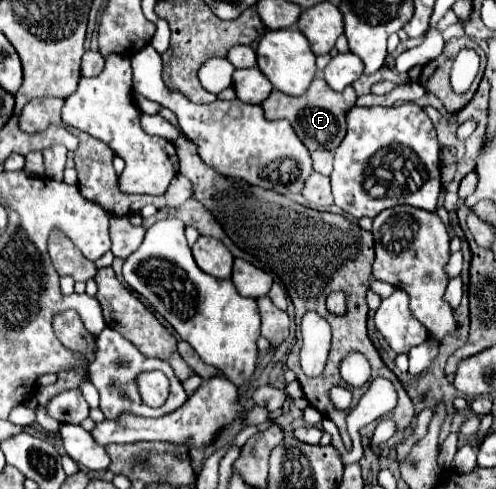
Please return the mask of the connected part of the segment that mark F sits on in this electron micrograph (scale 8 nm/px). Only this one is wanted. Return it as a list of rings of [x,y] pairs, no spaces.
[[[316,77],[304,95],[290,97],[286,93],[272,91],[270,97],[262,103],[262,107],[264,107],[266,119],[288,119],[296,135],[300,137],[300,141],[310,151],[316,151],[316,149],[334,151],[346,135],[346,113],[354,107],[354,103],[356,103],[354,87],[346,87],[342,93],[336,93],[328,87],[328,83],[322,77]]]

